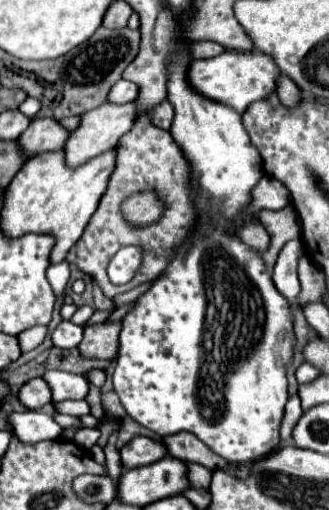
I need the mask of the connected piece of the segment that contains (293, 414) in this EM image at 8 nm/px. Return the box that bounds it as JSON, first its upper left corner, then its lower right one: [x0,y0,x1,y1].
[281,394,301,442]

